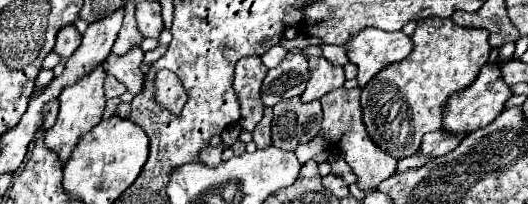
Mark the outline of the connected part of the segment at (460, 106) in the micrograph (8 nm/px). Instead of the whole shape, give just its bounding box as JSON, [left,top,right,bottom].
[443,64,511,134]

